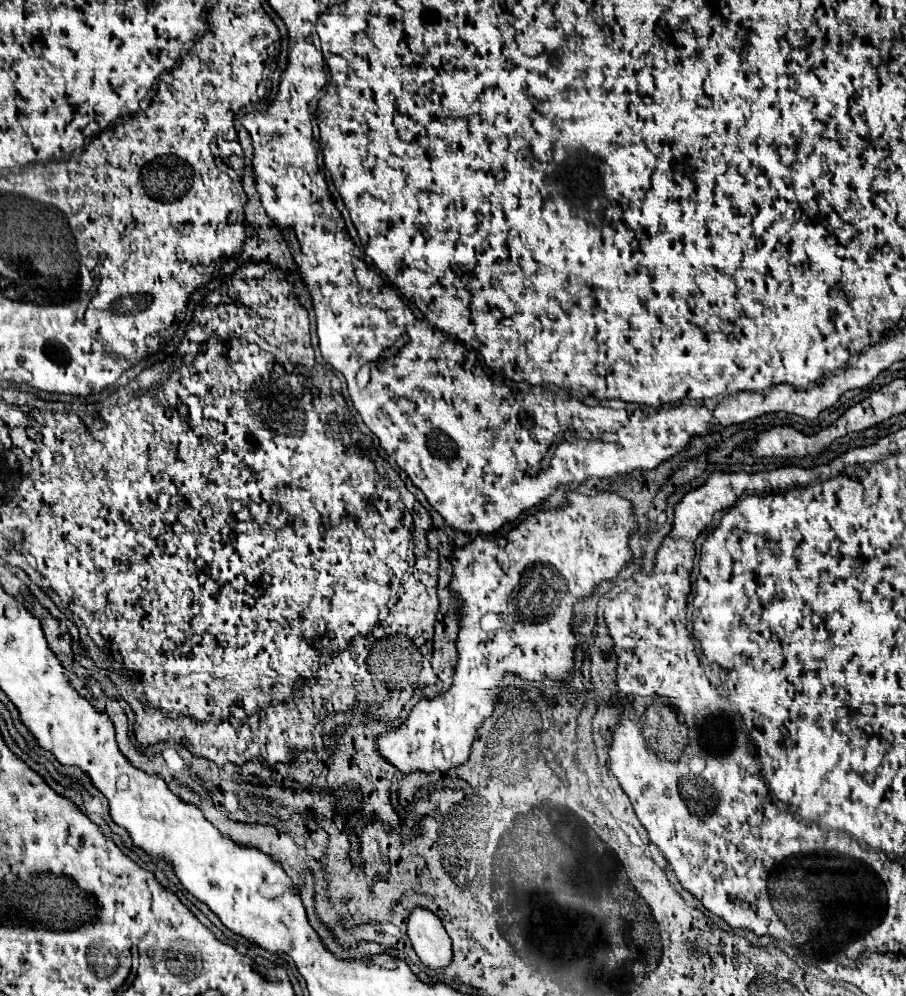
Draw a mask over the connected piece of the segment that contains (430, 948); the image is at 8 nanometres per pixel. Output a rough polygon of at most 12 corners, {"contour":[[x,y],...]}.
{"contour":[[414,908],[408,936],[430,968],[452,960],[450,936],[434,912]]}

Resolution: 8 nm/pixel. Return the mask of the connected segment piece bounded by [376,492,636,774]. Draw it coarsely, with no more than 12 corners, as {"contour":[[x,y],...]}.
{"contour":[[570,492],[454,552],[454,684],[376,742],[466,762],[494,688],[568,678],[574,602],[630,560],[632,504]]}

